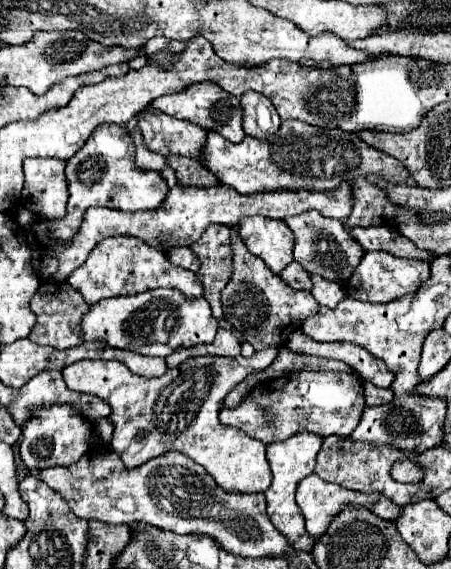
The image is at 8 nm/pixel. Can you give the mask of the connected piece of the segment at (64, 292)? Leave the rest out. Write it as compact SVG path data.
M64 281L42 283L36 295L32 297L30 307L36 315L36 325L32 327L32 333L28 335L28 339L32 339L38 345L50 345L56 349L68 349L80 343L78 327L80 327L82 313L88 311L88 303L80 299L80 293L76 293L76 289L72 289L68 283Z

